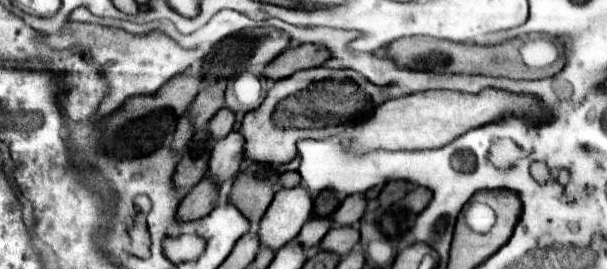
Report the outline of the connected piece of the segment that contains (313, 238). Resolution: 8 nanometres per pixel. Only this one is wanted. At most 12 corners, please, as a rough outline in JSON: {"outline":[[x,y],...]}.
{"outline":[[312,218],[300,230],[298,240],[318,248],[332,228],[330,218]]}

